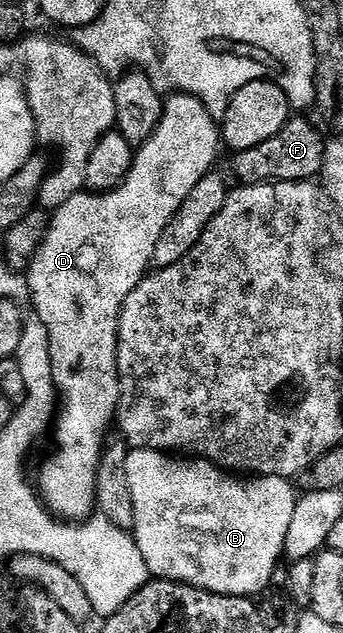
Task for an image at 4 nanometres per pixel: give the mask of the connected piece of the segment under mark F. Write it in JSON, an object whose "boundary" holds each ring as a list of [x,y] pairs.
{"boundary":[[[292,117],[277,132],[277,136],[257,144],[257,148],[245,148],[234,155],[235,174],[245,186],[259,186],[263,182],[306,182],[315,180],[323,173],[323,148],[325,138],[319,135],[320,127],[306,122],[306,117]]]}

